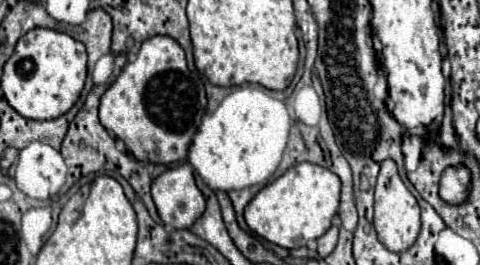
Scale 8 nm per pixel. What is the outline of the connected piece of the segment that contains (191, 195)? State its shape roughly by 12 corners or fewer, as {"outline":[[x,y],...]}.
{"outline":[[189,163],[151,187],[159,217],[189,229],[205,211]]}

